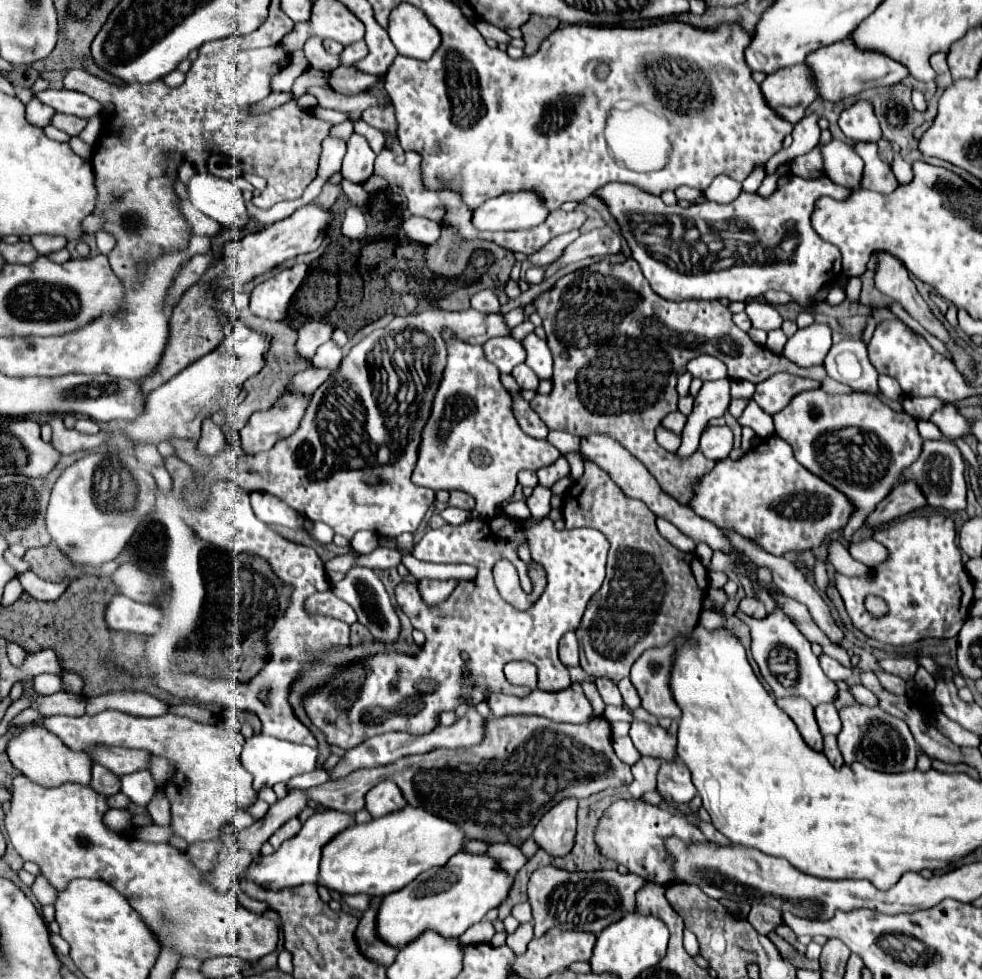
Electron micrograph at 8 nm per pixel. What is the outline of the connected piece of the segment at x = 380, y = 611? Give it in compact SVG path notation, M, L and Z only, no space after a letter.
M355 567L355 569L351 569L345 575L343 581L335 583L331 589L333 589L333 593L337 597L341 597L343 601L347 601L355 609L357 621L369 629L369 633L373 635L373 639L377 643L388 646L395 645L399 641L399 635L401 635L399 617L395 613L395 607L391 603L391 597L387 593L385 585L379 581L379 577L371 569L367 569L367 567Z

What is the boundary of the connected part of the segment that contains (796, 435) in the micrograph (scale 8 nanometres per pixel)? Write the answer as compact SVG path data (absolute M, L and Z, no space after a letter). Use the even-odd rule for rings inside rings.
M821 389L805 391L793 397L793 401L773 417L773 423L775 423L775 433L793 447L795 459L807 471L821 477L835 489L839 489L853 505L853 515L849 523L845 525L845 539L849 539L873 513L877 503L881 503L893 491L893 487L901 479L901 473L913 461L917 461L917 457L921 455L921 447L923 447L923 439L917 431L917 421L911 415L895 413L879 399L865 395L865 393L827 395ZM817 409L819 409L819 415L815 413ZM845 427L857 427L877 437L875 443L871 441L877 461L867 461L863 453L859 453L859 459L853 461L851 451L847 449L849 445L843 445L843 447L827 445L823 437L831 431L839 431Z

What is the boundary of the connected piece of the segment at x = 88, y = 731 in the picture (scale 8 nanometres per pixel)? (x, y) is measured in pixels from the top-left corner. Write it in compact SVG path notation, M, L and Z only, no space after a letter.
M101 711L97 715L45 717L43 725L51 733L59 733L59 739L73 751L85 751L95 745L145 749L157 753L175 763L175 777L165 785L165 793L171 801L171 827L175 835L187 843L209 841L221 837L221 827L231 817L257 799L251 787L251 777L241 767L241 745L233 735L217 725L203 725L187 717L163 715L163 717L133 717L123 711Z

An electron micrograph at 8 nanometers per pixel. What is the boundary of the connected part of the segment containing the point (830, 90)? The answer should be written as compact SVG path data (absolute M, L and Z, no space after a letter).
M851 37L813 51L813 55L805 59L805 63L813 69L813 79L817 81L819 97L829 101L841 101L845 97L859 95L861 91L873 89L873 87L895 85L909 75L909 69L899 61L893 61L891 57L877 51L863 51L855 45Z

